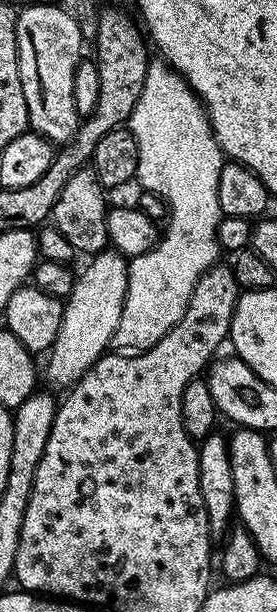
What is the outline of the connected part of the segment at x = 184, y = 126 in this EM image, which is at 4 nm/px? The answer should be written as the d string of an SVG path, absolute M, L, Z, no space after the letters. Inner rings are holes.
M164 61L150 62L143 93L127 127L139 145L136 182L142 183L144 190L160 195L172 212L157 244L147 253L128 260L125 304L112 346L136 353L155 346L175 326L183 317L183 309L187 309L187 301L191 301L195 281L218 262L217 227L222 216L218 214L217 186L223 152L213 135L205 104L194 95L184 75Z

